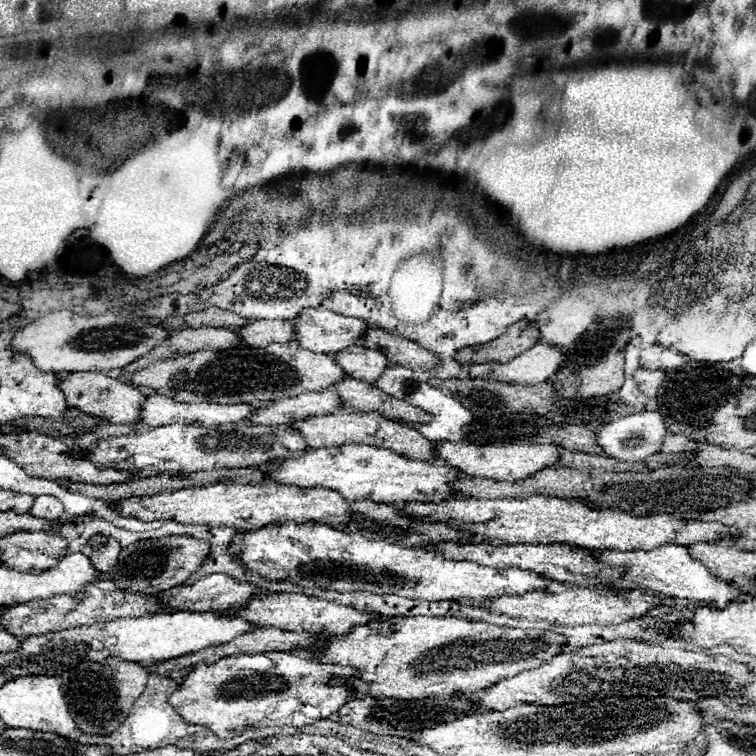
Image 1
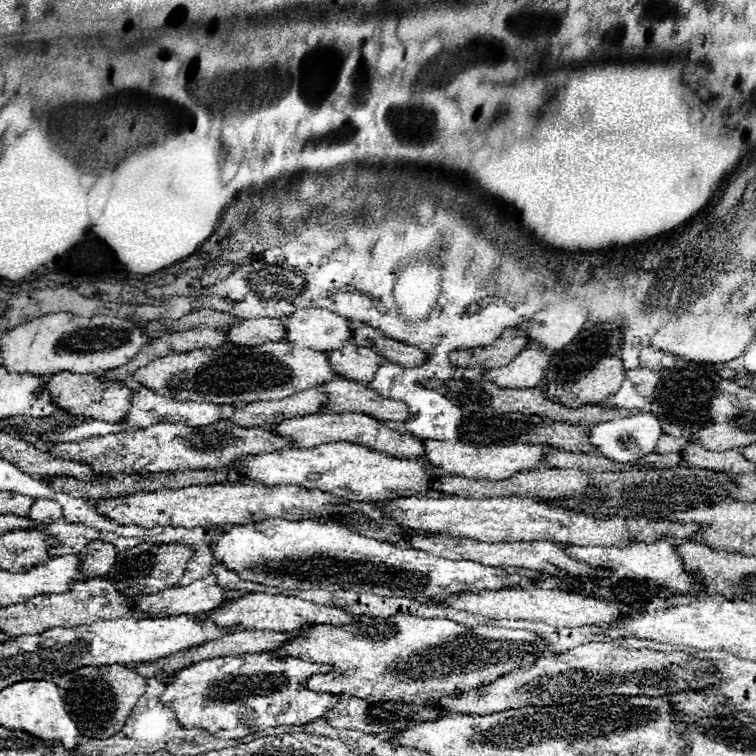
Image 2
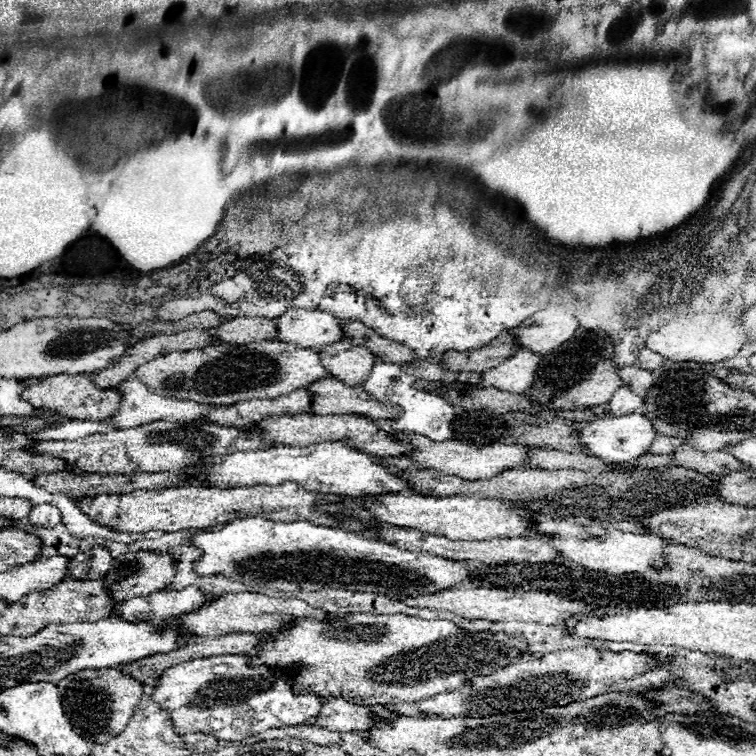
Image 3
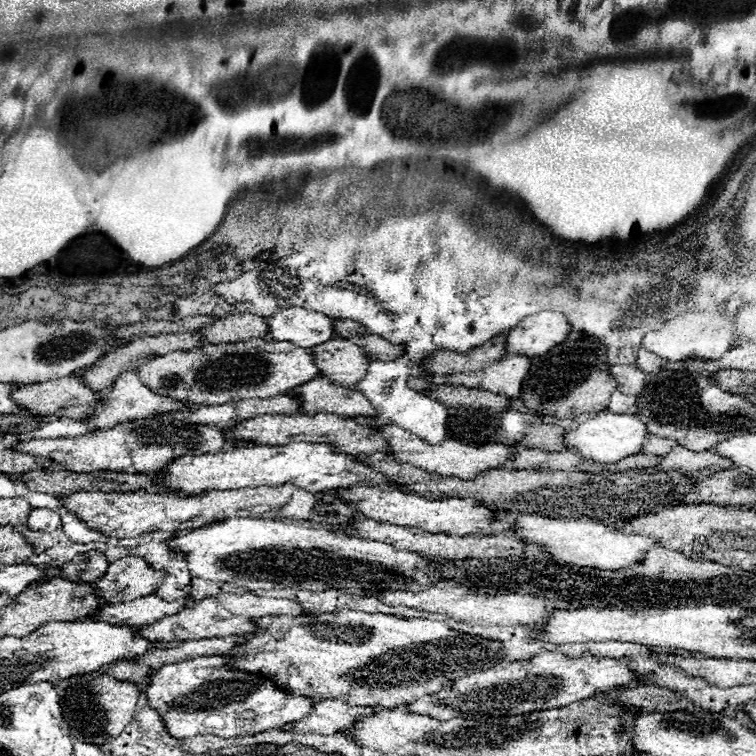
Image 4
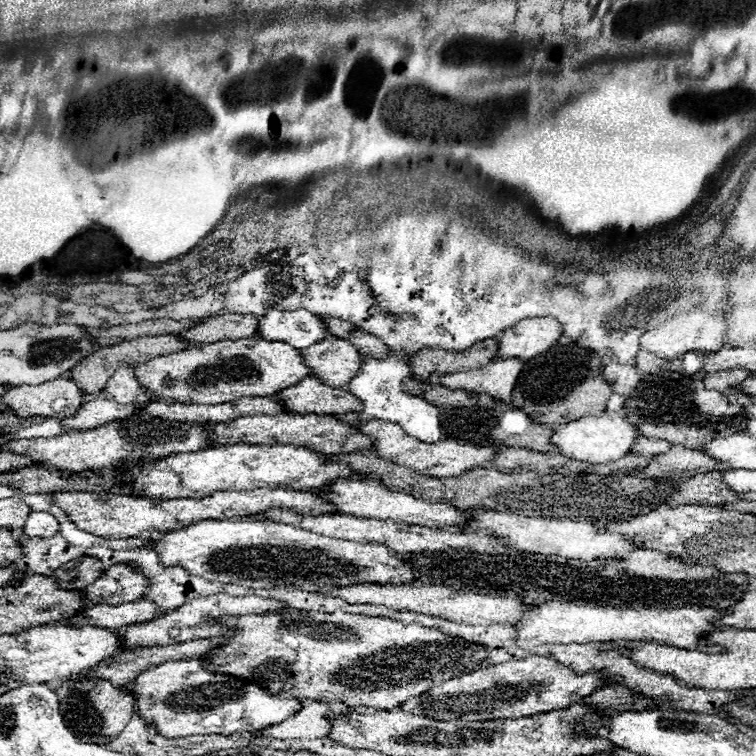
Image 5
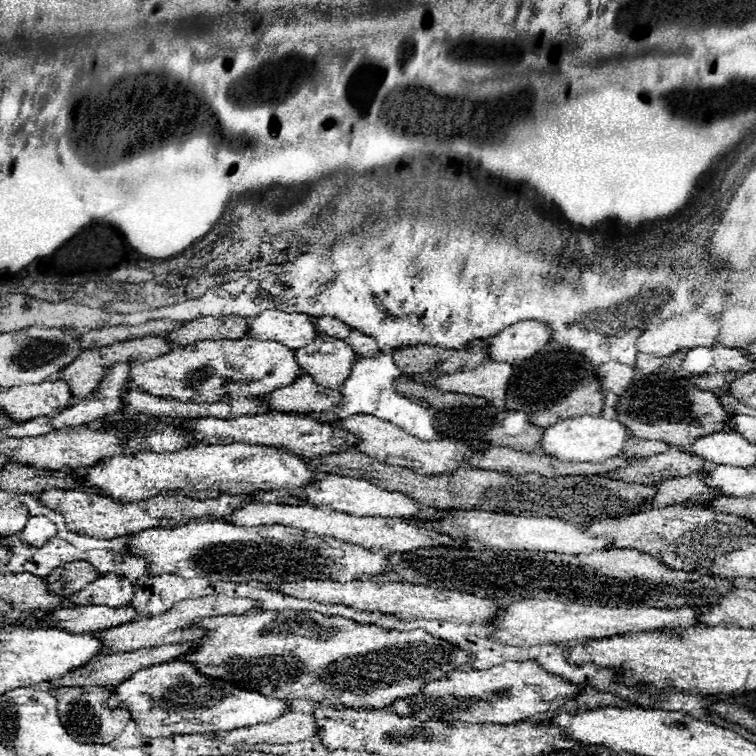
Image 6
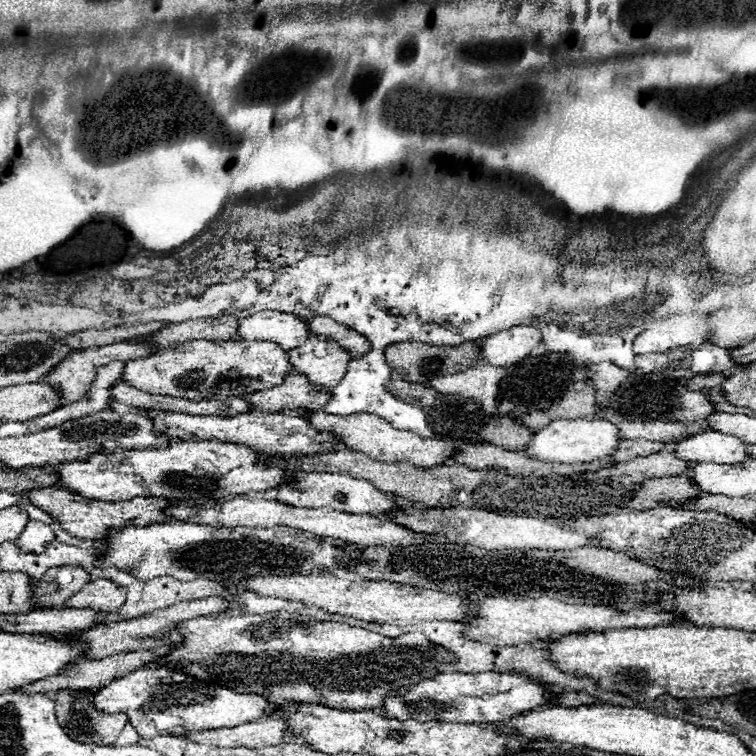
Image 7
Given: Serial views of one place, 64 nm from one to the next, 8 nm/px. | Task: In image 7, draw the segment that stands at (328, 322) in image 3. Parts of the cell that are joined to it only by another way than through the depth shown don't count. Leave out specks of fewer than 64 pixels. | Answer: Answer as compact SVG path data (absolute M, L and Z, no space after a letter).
M264 310L254 316L240 318L238 336L258 338L262 342L268 340L282 346L282 350L290 350L290 346L302 346L302 342L306 342L310 336L310 330L306 328L304 320L294 314Z

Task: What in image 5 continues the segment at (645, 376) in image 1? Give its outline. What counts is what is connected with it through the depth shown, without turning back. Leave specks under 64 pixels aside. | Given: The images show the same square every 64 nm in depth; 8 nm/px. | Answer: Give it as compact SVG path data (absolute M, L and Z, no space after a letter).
M610 362L604 366L604 378L606 382L610 382L612 390L622 396L630 394L630 390L638 386L638 382L642 380L636 366L626 366L626 364L616 364L616 362Z

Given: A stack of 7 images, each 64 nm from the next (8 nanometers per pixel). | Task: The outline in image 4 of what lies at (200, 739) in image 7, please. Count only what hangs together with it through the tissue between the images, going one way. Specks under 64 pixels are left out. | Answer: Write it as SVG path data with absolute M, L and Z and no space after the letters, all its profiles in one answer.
M320 700L314 702L314 708L308 716L290 724L292 732L298 734L334 734L346 732L346 726L352 726L362 714L374 714L378 708L348 706L342 700Z

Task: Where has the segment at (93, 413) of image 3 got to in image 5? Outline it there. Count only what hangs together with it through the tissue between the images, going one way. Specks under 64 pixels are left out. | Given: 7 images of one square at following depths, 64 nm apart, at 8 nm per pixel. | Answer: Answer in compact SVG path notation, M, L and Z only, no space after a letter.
M56 378L38 386L12 386L4 392L2 400L18 418L46 416L62 418L62 414L74 414L84 402L84 392L68 378Z

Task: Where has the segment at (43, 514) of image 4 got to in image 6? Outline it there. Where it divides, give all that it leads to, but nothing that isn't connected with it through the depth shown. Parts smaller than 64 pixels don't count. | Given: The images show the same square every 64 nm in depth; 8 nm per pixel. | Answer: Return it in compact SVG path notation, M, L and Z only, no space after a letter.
M30 516L20 538L22 538L24 544L40 548L54 536L56 536L56 526L48 518L44 518L44 516Z

